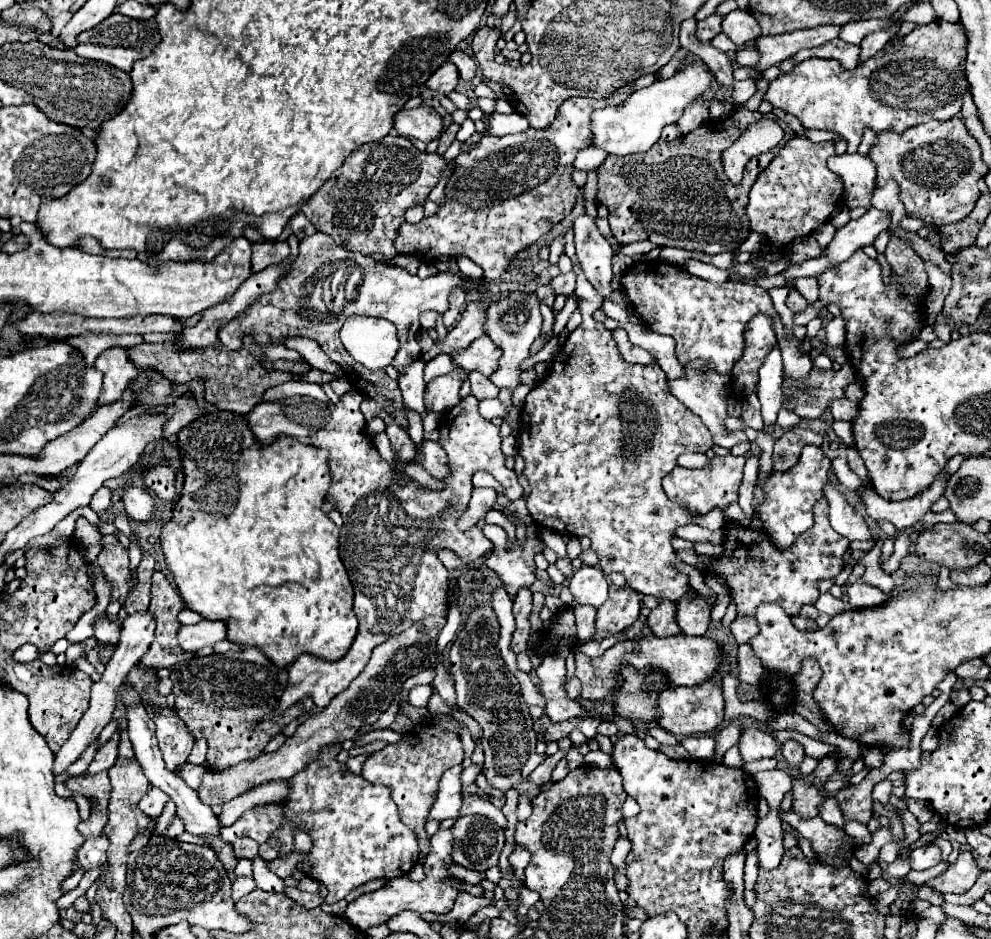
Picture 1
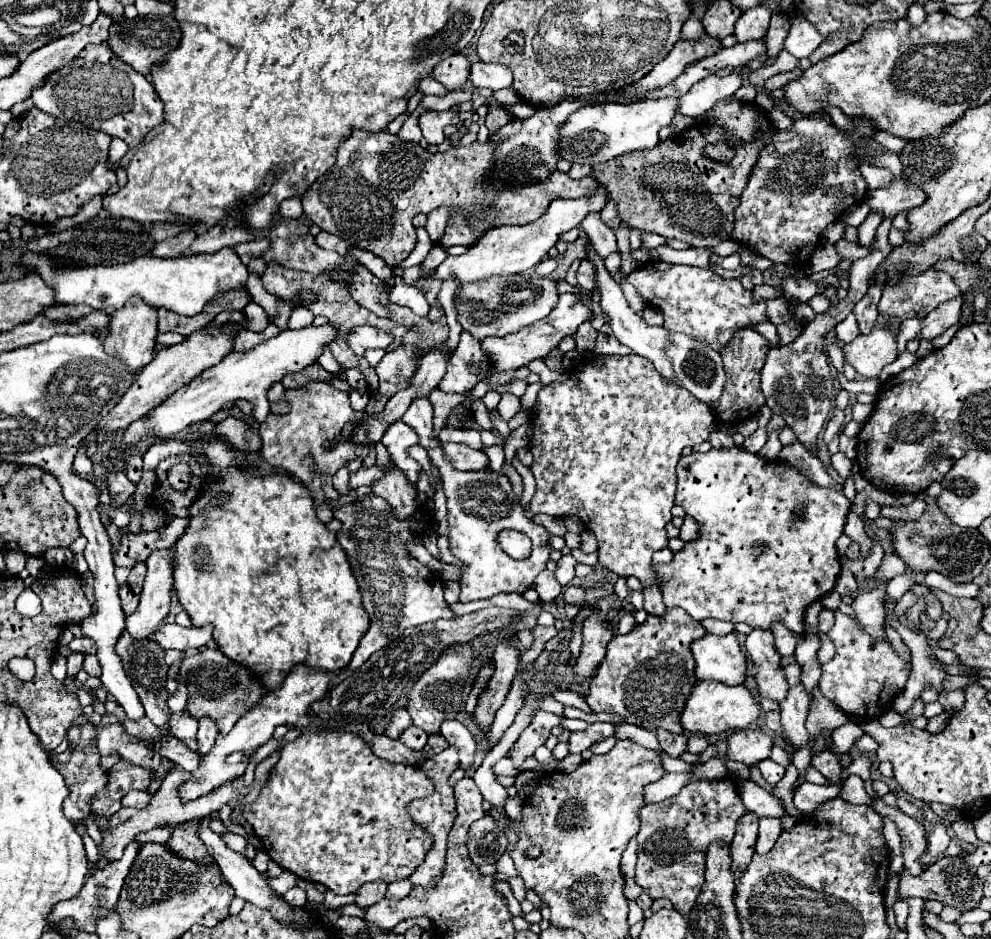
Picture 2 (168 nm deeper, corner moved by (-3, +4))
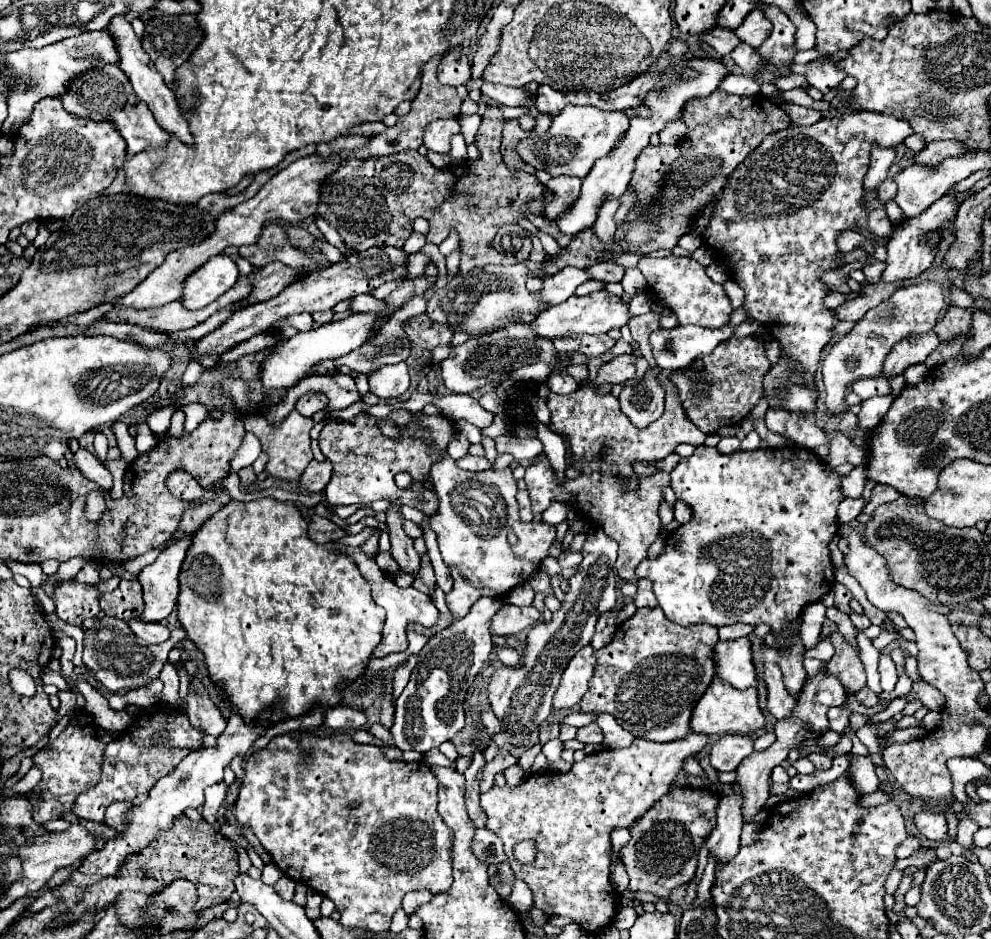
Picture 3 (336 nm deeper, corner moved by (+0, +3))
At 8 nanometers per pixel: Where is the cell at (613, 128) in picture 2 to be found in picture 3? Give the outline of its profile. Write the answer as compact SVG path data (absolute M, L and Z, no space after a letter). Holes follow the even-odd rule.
M569 105L559 115L553 117L551 127L541 137L529 137L517 143L515 151L523 163L531 165L533 169L543 169L551 177L571 175L583 179L593 163L605 157L625 135L629 129L629 119L621 111L603 111L595 107L579 107Z

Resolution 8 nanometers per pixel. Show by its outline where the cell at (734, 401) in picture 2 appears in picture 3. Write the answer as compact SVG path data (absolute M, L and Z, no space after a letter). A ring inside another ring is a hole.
M743 337L721 341L711 355L693 361L693 369L681 369L681 373L671 373L669 379L679 391L679 401L689 417L703 433L715 433L725 425L739 425L751 409L763 397L761 377L771 369L765 357L763 341L755 337Z

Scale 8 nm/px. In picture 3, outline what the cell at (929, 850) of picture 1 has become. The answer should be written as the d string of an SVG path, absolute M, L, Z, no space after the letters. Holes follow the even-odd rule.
M921 811L913 817L913 823L919 829L919 833L933 843L941 843L947 837L945 815L939 815L939 813L933 813L933 811Z

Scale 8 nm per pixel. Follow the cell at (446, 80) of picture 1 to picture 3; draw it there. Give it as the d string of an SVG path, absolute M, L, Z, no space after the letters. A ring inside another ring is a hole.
M459 49L447 53L439 63L439 81L443 85L459 87L465 85L469 79L471 79L471 63L467 55L463 55Z

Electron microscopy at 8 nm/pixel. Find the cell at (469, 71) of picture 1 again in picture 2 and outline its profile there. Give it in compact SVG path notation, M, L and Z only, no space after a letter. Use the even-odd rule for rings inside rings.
M472 62L470 66L470 82L476 88L490 88L500 90L508 88L512 84L512 72L502 64L484 64L484 62Z

